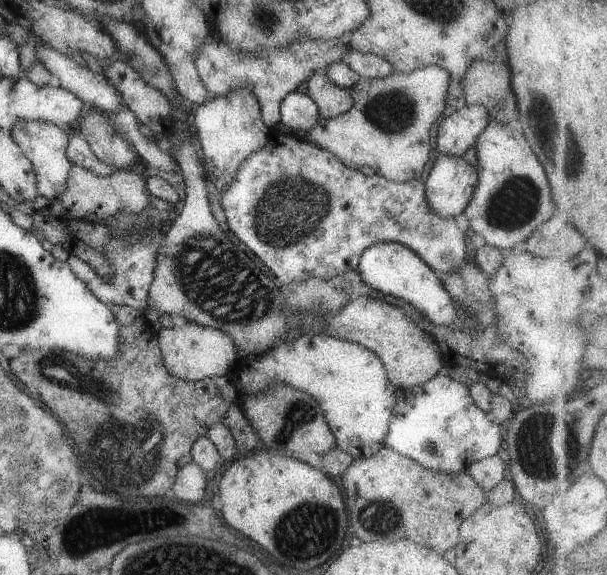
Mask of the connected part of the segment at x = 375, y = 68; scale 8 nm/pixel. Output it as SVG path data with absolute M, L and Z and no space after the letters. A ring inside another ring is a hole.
M351 50L344 54L340 61L345 62L345 65L350 67L359 78L368 80L383 79L391 72L395 72L387 60L375 54L362 54Z

